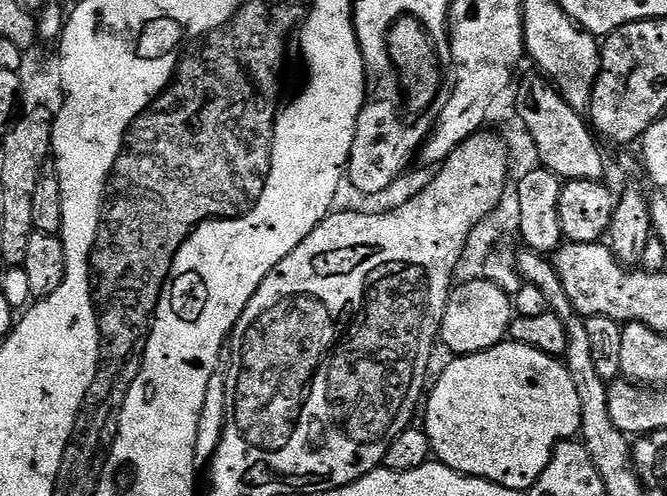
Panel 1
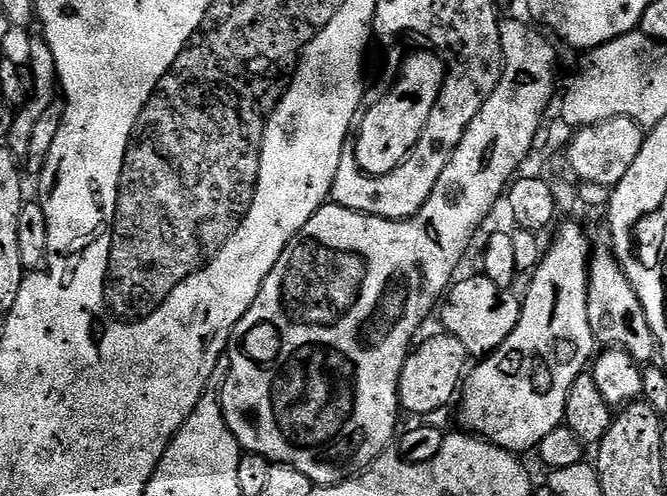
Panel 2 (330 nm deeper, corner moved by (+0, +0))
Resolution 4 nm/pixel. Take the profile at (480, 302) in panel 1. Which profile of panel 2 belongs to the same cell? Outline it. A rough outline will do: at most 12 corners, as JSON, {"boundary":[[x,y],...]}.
{"boundary":[[445,334],[402,366],[401,409],[416,418],[457,399],[470,364]]}

